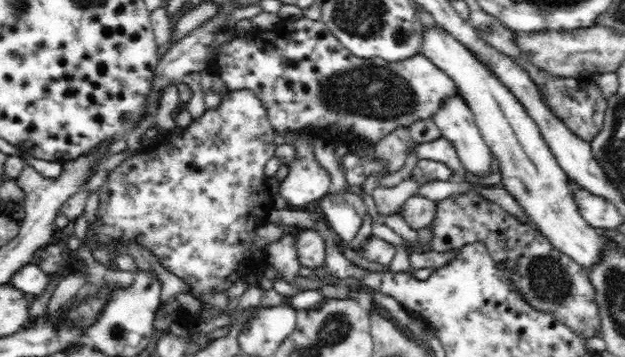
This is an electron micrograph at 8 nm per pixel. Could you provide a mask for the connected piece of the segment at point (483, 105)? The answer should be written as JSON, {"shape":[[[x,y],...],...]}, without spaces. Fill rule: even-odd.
{"shape":[[[424,26],[422,38],[420,53],[455,83],[461,97],[470,106],[488,151],[498,161],[499,172],[495,180],[499,186],[518,203],[527,217],[527,223],[538,230],[556,251],[587,269],[594,266],[603,253],[604,235],[579,214],[567,173],[560,167],[523,104],[444,26]]]}

